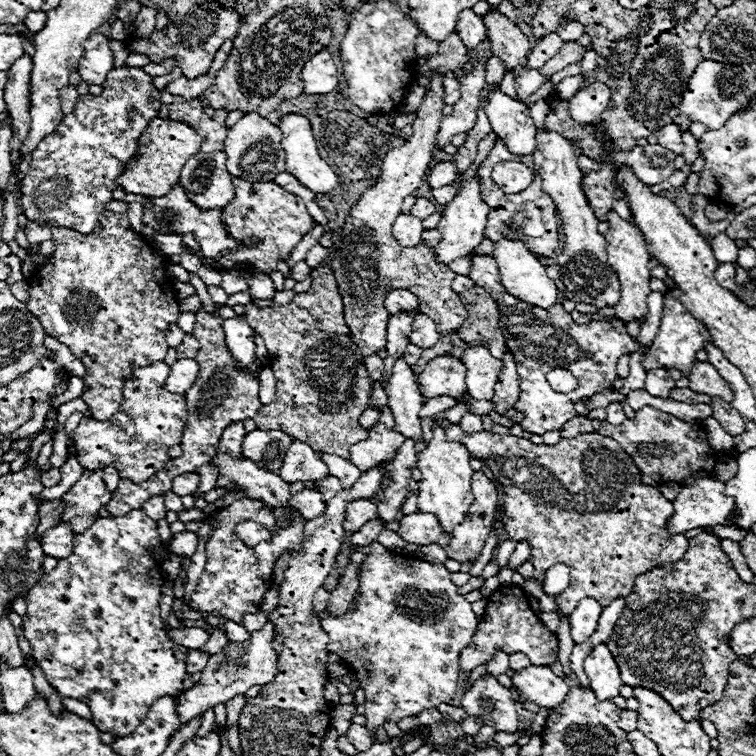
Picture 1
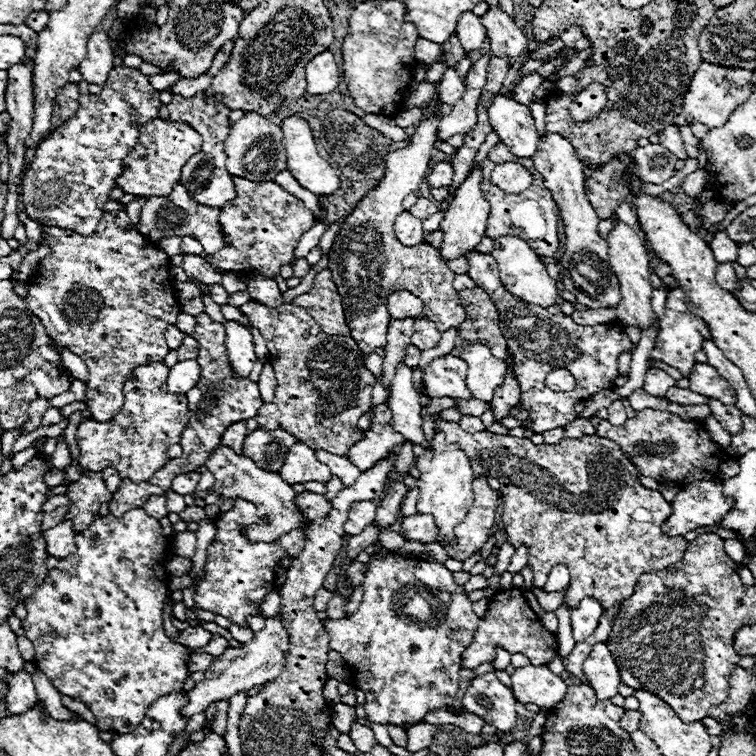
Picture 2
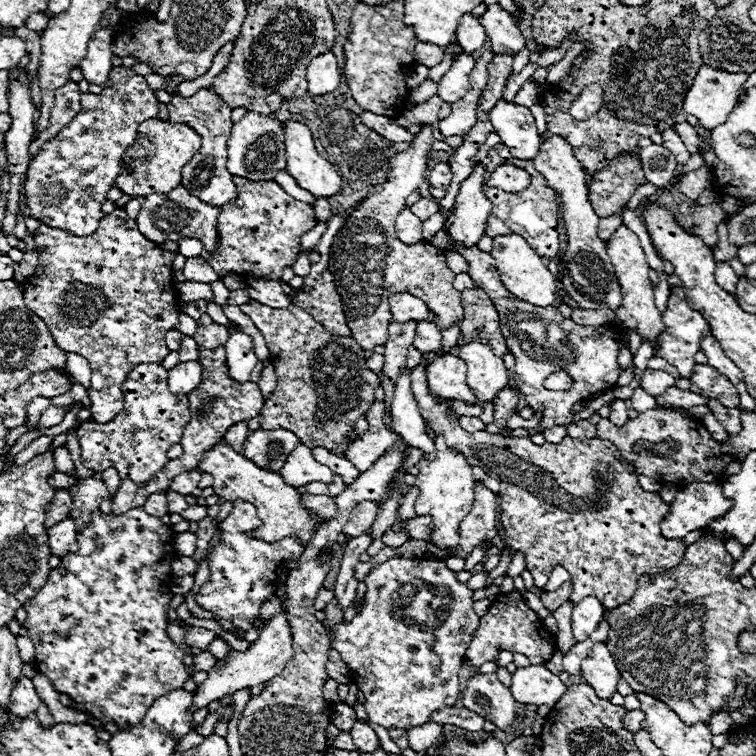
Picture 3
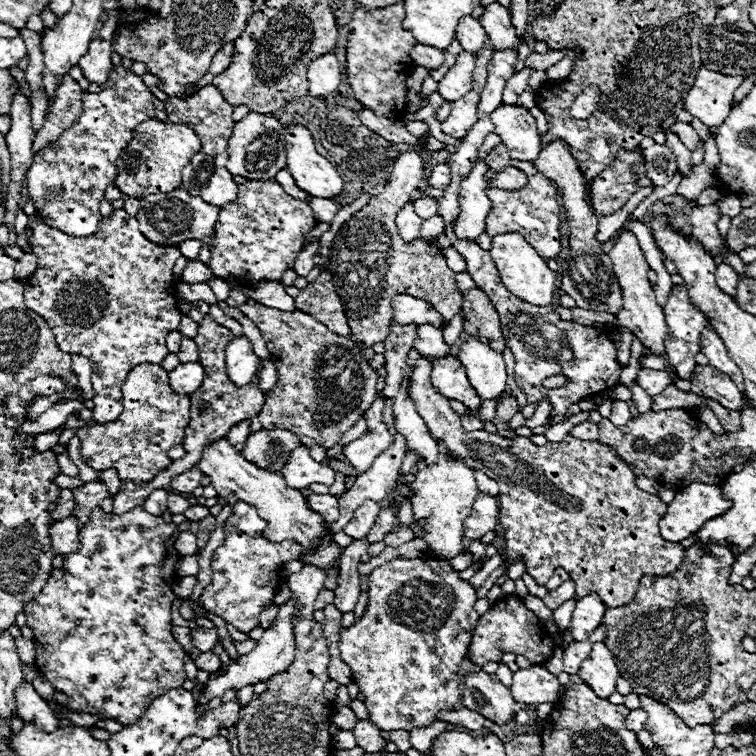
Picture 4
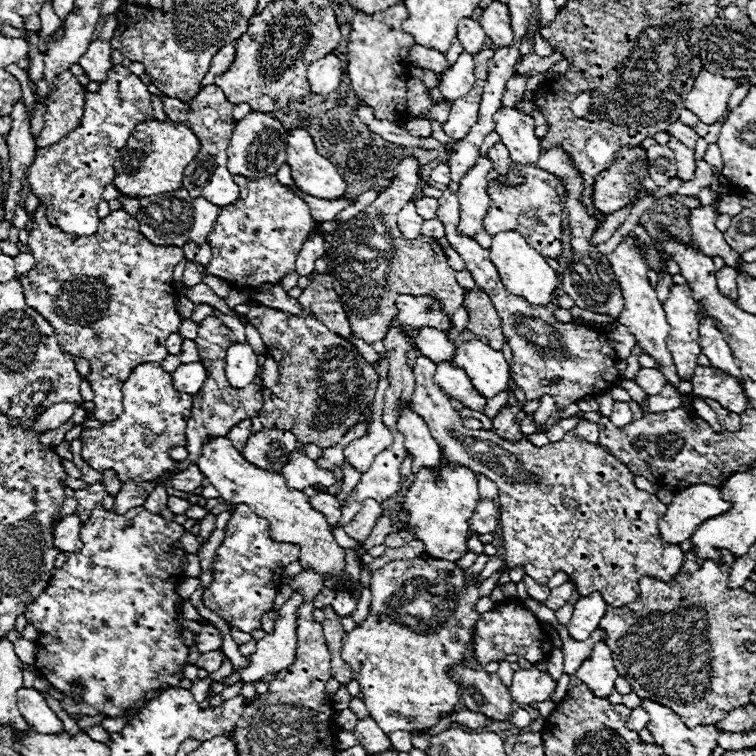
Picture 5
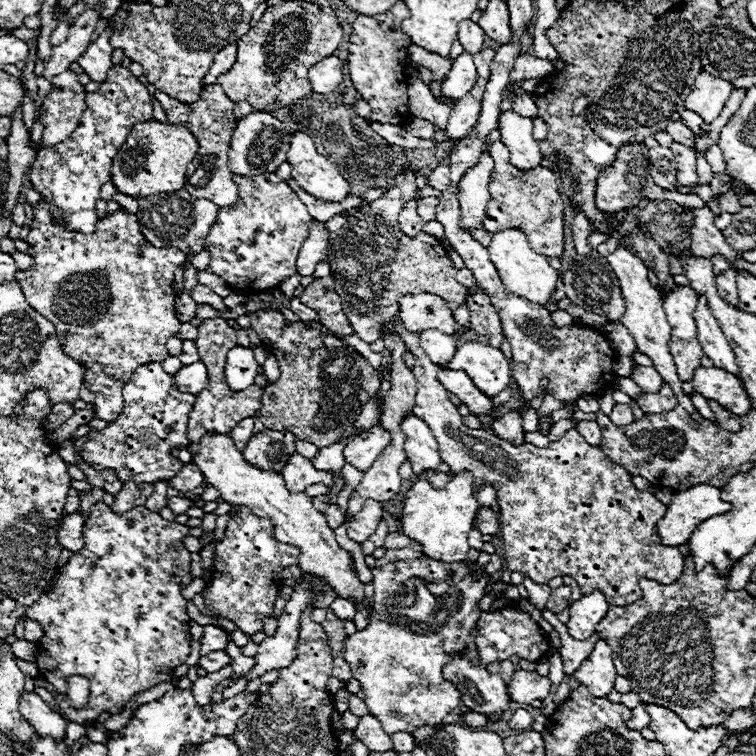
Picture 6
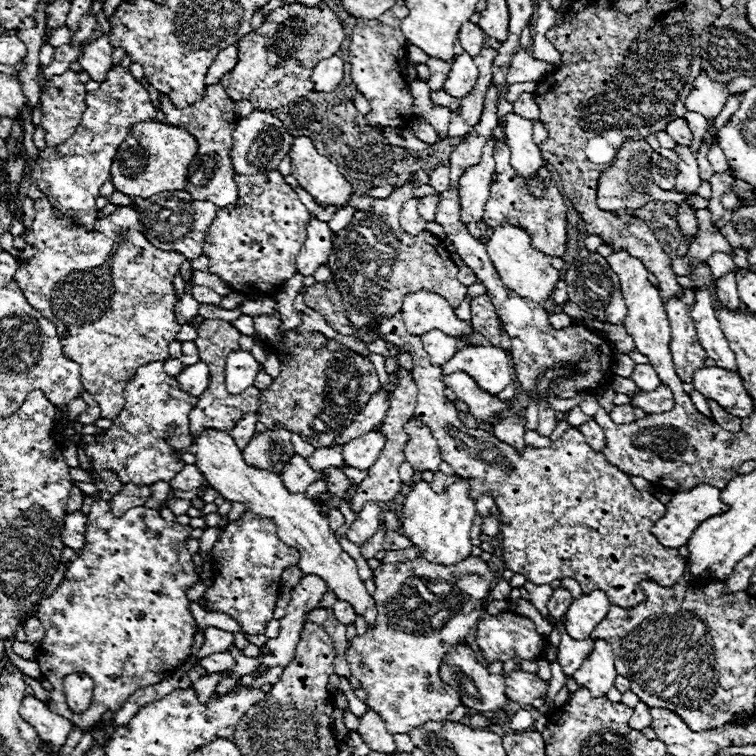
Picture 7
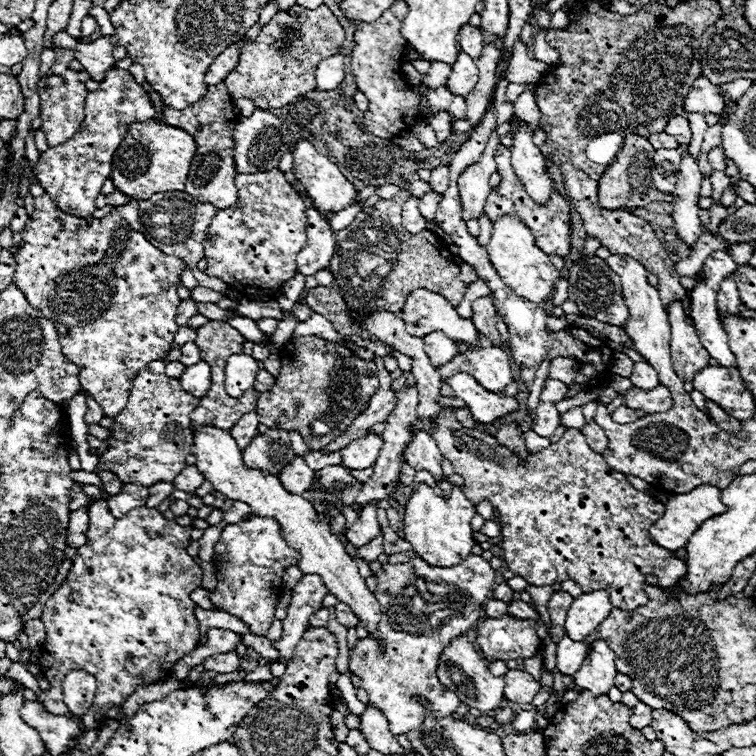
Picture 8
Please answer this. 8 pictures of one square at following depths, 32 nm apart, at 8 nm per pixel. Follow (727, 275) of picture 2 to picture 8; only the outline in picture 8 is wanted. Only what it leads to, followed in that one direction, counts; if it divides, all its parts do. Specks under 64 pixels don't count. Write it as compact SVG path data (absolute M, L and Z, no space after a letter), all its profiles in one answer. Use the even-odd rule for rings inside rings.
M728 276L718 290L718 314L724 316L736 316L740 312L740 296L738 288L732 276Z

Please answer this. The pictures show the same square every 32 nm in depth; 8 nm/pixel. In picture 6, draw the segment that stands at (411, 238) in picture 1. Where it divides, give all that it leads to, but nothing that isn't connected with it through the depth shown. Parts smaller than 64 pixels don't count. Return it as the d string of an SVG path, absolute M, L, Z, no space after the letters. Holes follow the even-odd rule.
M408 200L408 204L404 204L404 208L398 216L398 224L400 224L400 230L404 234L408 234L410 238L414 238L418 232L422 232L424 220L416 212L416 200Z

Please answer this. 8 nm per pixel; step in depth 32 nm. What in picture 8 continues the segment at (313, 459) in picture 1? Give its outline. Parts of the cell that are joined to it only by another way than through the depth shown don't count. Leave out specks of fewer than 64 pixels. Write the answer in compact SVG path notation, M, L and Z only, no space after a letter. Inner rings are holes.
M296 456L288 466L284 466L284 470L278 474L282 486L292 492L292 494L302 494L308 490L308 486L314 480L314 470L310 470L306 466L306 462Z

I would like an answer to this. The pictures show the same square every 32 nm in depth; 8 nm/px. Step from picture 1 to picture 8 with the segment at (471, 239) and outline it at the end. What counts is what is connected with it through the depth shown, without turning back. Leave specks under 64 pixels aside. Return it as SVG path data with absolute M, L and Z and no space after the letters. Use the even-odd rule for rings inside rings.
M492 132L480 160L476 164L470 164L468 168L464 168L464 172L460 174L458 180L458 190L460 190L460 200L462 200L462 218L470 220L470 218L480 218L484 212L484 204L486 198L490 194L490 176L496 172L496 162L494 162L494 154L496 148L500 146L500 136L496 132Z

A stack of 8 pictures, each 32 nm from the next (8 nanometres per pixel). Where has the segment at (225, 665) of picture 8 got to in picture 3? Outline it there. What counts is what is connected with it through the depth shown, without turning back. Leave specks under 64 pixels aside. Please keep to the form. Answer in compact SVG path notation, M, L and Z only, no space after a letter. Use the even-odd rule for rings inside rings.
M202 652L198 656L194 656L194 668L196 670L204 670L204 672L210 672L214 666L216 666L216 656L212 656L210 652Z

